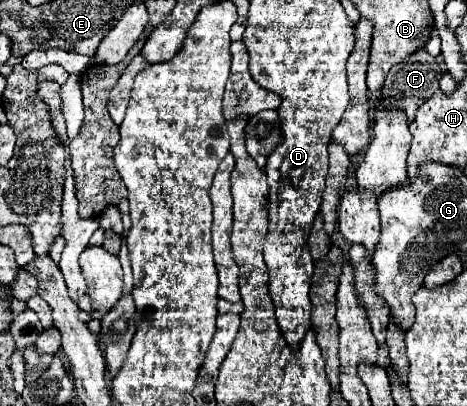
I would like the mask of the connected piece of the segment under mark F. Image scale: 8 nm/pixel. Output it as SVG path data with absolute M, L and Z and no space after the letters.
M421 48L401 64L393 66L385 78L381 100L387 102L389 108L401 108L407 118L413 120L421 102L439 90L439 78L441 68L437 60Z

